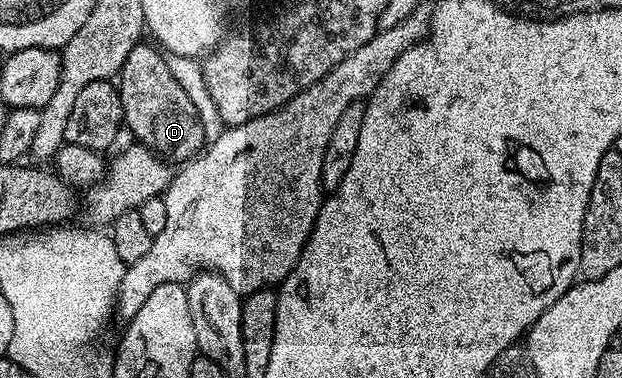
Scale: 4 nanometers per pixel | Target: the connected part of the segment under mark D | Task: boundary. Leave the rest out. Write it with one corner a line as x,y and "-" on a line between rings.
139,41
118,72
116,86
122,102
125,130
131,131
138,138
135,140
158,158
181,165
206,147
199,111
174,78
167,56
157,46

